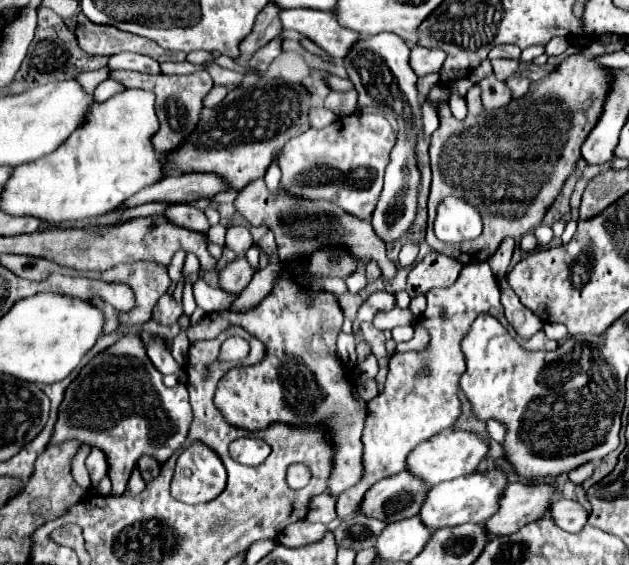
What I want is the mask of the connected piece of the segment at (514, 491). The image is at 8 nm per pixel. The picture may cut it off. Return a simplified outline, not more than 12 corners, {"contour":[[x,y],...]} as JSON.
{"contour":[[511,484],[489,534],[511,534],[543,518],[559,492],[549,484]]}

